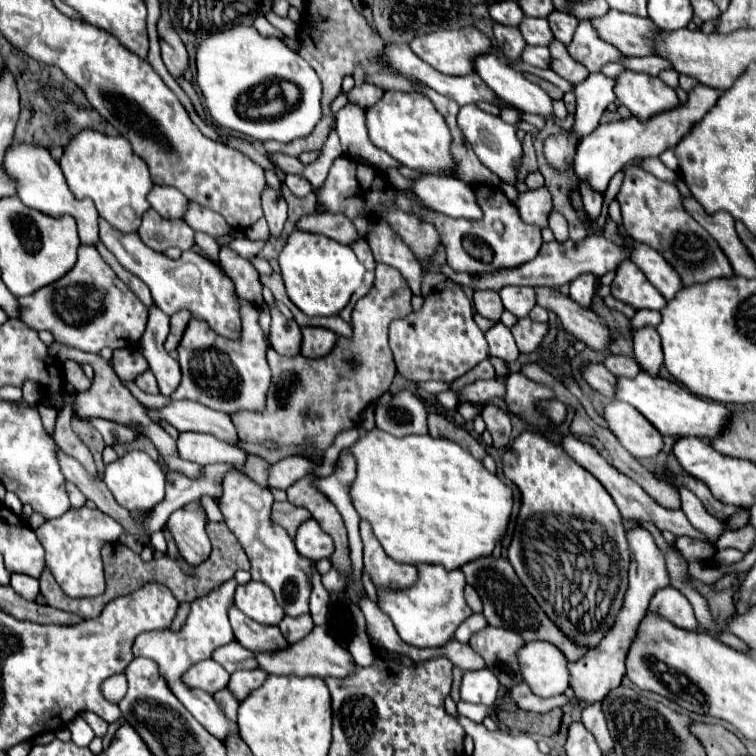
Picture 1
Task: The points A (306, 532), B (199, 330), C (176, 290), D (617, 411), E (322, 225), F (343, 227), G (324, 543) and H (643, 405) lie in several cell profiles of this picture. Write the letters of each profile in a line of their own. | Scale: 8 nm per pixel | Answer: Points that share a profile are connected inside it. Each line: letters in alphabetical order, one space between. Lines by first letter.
A G
B
C
D
E F
H

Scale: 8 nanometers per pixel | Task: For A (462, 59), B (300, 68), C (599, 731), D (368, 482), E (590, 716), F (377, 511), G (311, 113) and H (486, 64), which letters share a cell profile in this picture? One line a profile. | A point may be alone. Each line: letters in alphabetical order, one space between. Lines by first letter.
A
B G
C E
D F
H

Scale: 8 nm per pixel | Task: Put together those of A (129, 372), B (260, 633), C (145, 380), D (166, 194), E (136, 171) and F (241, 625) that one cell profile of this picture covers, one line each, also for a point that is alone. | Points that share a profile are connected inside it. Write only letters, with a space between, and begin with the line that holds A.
A
B F
C
D
E

